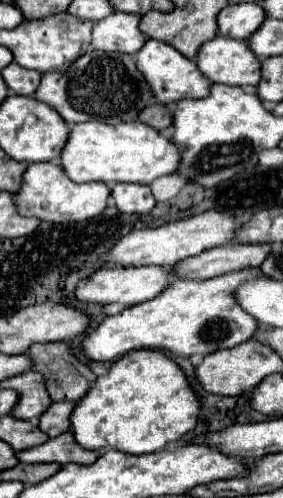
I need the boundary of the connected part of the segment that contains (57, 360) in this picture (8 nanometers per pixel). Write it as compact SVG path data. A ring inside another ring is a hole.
M65 342L35 344L29 348L29 358L33 362L33 370L43 374L53 402L81 400L97 378L67 350Z

